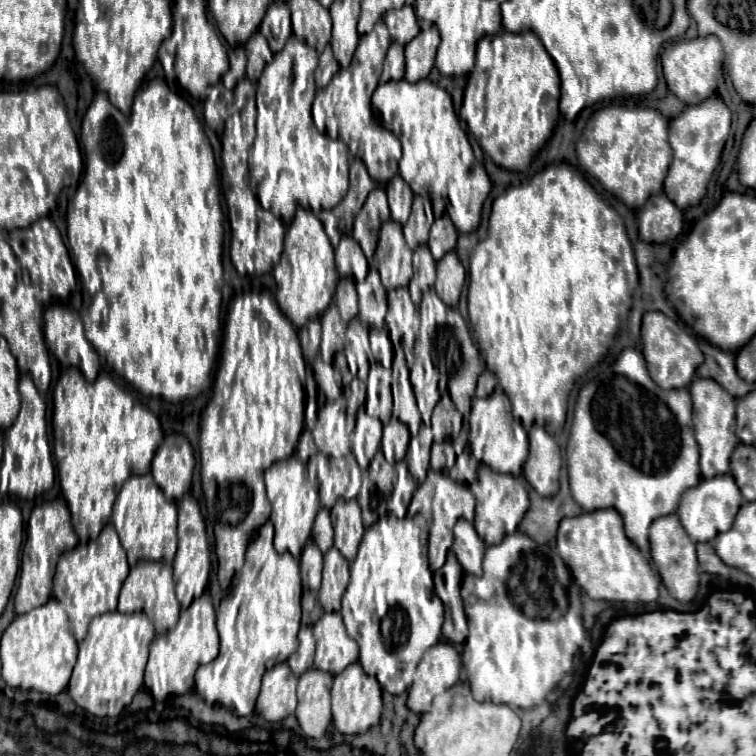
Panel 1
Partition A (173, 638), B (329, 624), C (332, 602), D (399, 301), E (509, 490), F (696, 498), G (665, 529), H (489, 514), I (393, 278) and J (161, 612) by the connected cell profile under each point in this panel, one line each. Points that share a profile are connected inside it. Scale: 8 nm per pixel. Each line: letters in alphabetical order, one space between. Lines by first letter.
A
B
C
D
E H
F
G
I
J

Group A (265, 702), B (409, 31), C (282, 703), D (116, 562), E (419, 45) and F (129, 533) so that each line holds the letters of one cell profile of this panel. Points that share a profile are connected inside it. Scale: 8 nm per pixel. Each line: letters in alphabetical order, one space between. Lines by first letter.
A C
B
D
E
F

